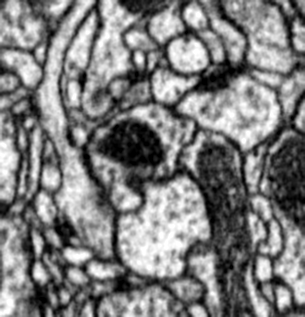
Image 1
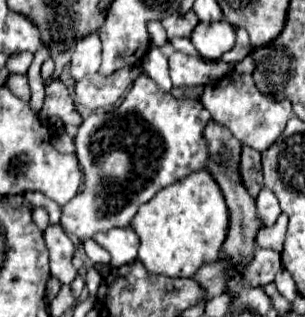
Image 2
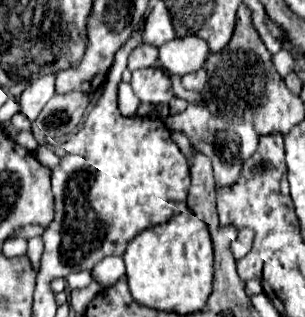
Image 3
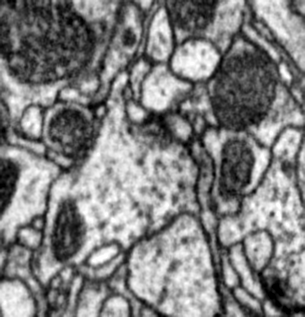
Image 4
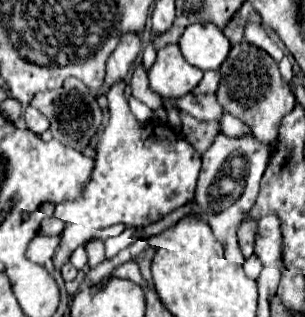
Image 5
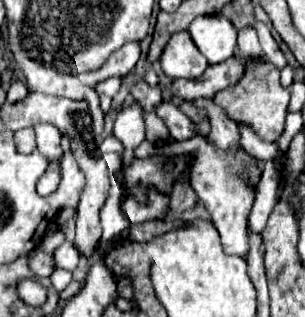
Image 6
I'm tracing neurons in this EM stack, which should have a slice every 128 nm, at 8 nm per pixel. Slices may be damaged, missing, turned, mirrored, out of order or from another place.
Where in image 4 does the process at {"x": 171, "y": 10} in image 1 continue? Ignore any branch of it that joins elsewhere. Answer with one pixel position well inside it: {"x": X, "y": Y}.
{"x": 143, "y": 66}

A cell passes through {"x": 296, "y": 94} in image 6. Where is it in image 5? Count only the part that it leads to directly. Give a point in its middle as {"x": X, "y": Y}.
{"x": 286, "y": 188}

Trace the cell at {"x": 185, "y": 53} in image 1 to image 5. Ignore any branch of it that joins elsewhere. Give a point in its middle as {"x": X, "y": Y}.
{"x": 203, "y": 46}

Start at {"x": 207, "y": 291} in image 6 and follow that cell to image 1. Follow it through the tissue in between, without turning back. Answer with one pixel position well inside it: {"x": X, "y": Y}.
{"x": 153, "y": 242}

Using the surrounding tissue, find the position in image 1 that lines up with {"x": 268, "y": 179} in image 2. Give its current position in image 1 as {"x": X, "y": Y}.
{"x": 257, "y": 189}

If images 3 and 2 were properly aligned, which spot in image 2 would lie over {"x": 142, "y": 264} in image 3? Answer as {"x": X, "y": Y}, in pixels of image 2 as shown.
{"x": 158, "y": 236}

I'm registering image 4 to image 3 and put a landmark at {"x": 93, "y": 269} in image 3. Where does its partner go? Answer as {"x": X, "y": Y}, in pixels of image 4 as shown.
{"x": 90, "y": 265}

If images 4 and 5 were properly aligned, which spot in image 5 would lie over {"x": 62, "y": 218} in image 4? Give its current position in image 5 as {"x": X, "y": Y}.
{"x": 64, "y": 205}

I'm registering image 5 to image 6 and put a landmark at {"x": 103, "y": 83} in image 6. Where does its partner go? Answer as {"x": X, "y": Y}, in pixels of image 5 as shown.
{"x": 99, "y": 90}

